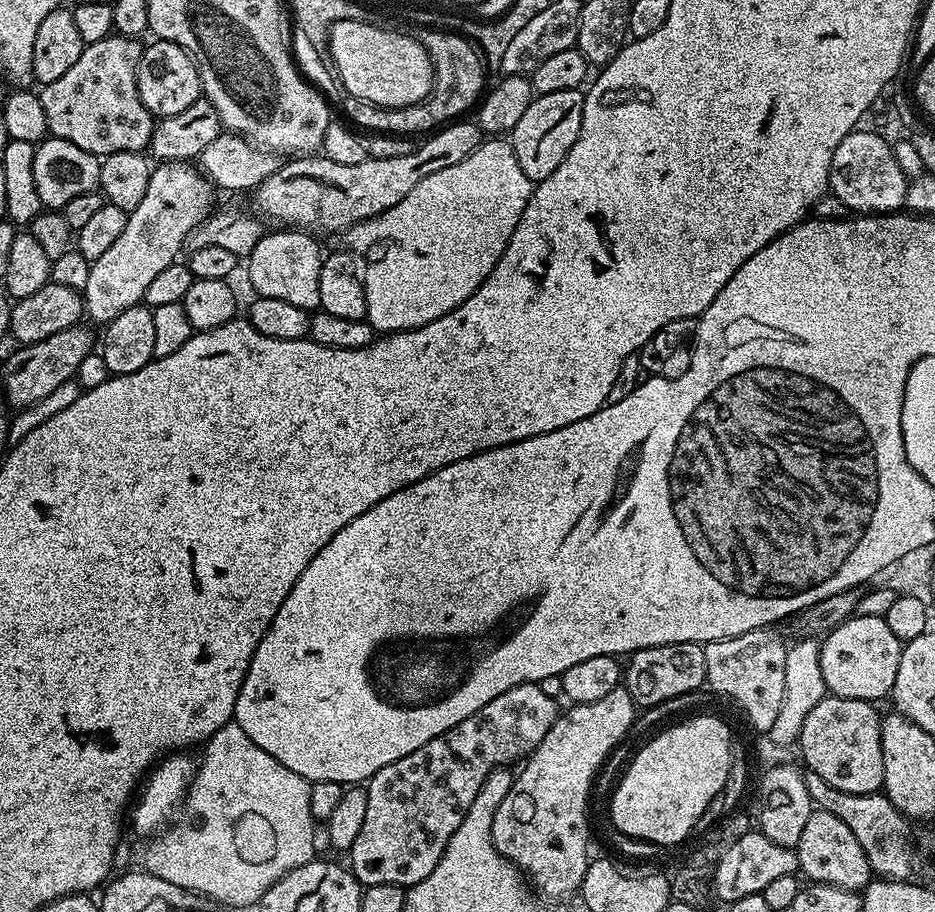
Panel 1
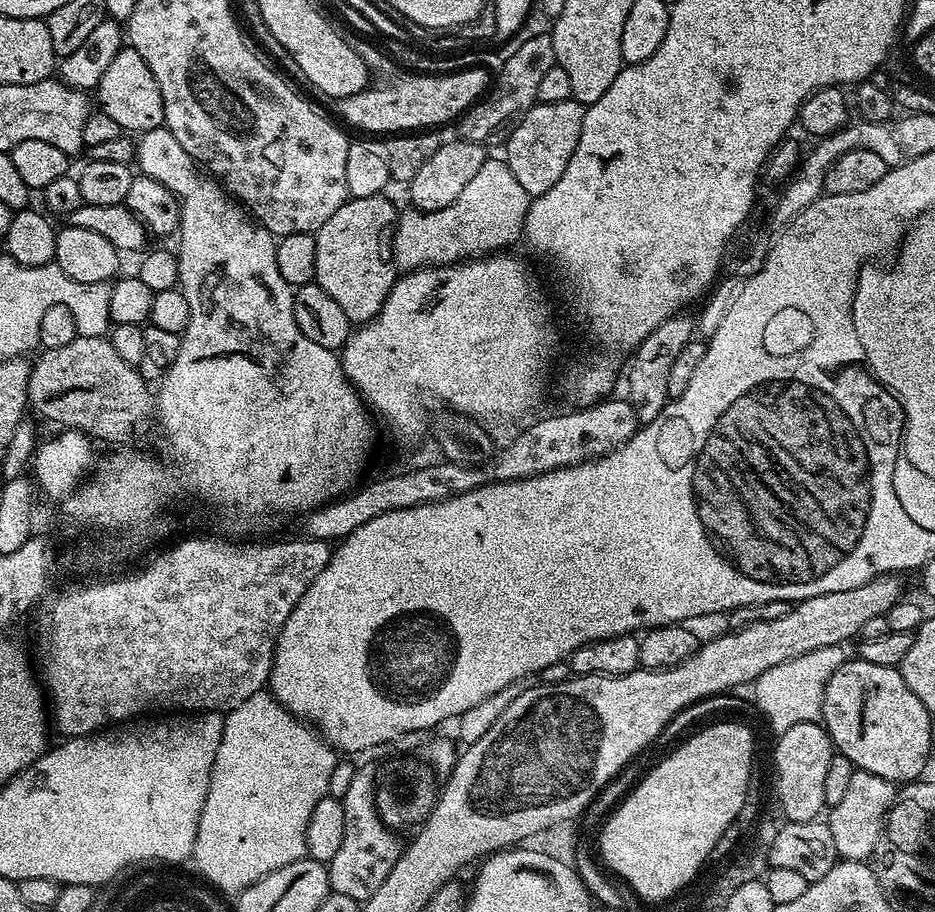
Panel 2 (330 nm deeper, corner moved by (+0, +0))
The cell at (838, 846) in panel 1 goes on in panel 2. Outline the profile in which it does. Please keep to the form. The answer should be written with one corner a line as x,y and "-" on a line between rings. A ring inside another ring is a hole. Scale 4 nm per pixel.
853,771
850,787
842,802
831,805
826,816
828,829
834,838
836,855
840,860
867,861
875,853
880,837
884,835
884,821
888,819
888,811
892,809
897,791
897,785
886,778
878,778
878,774

